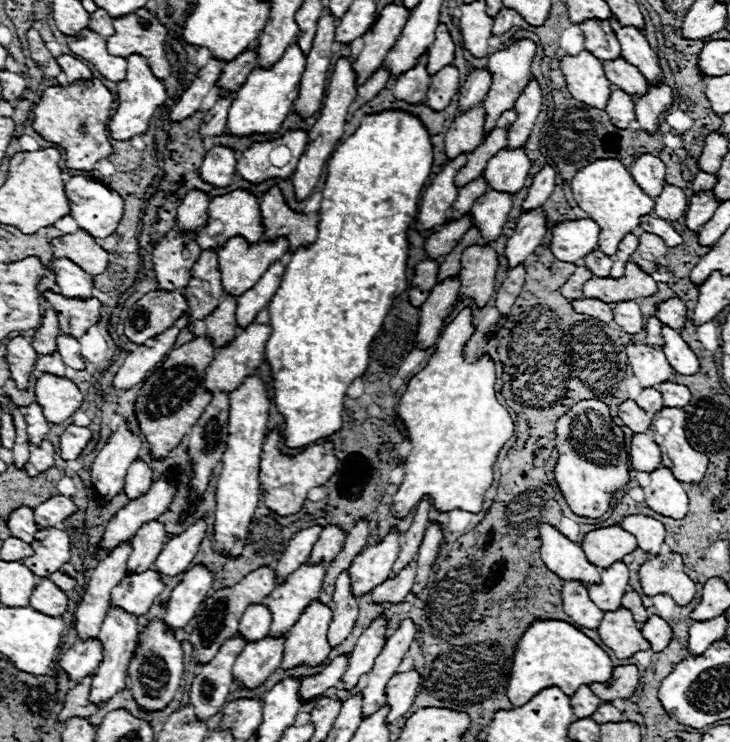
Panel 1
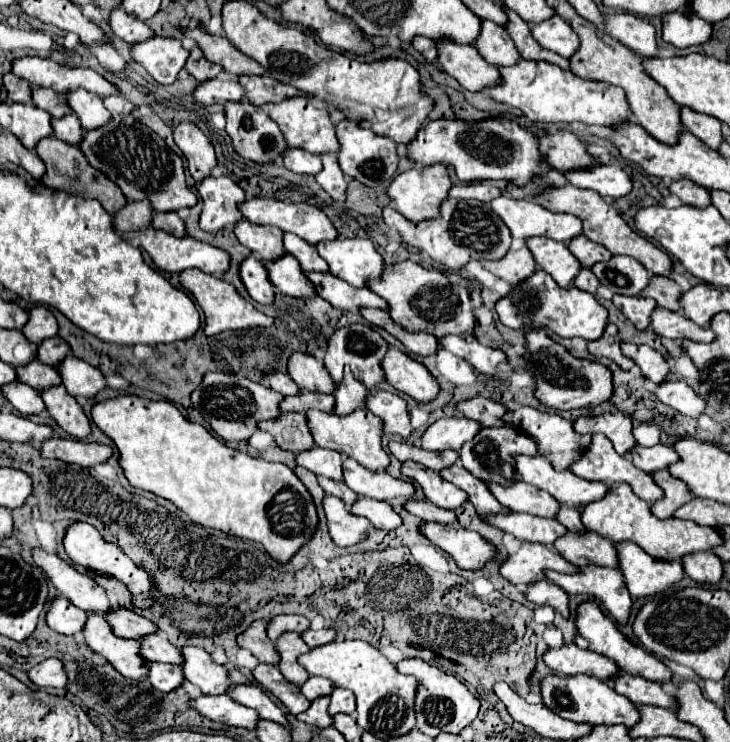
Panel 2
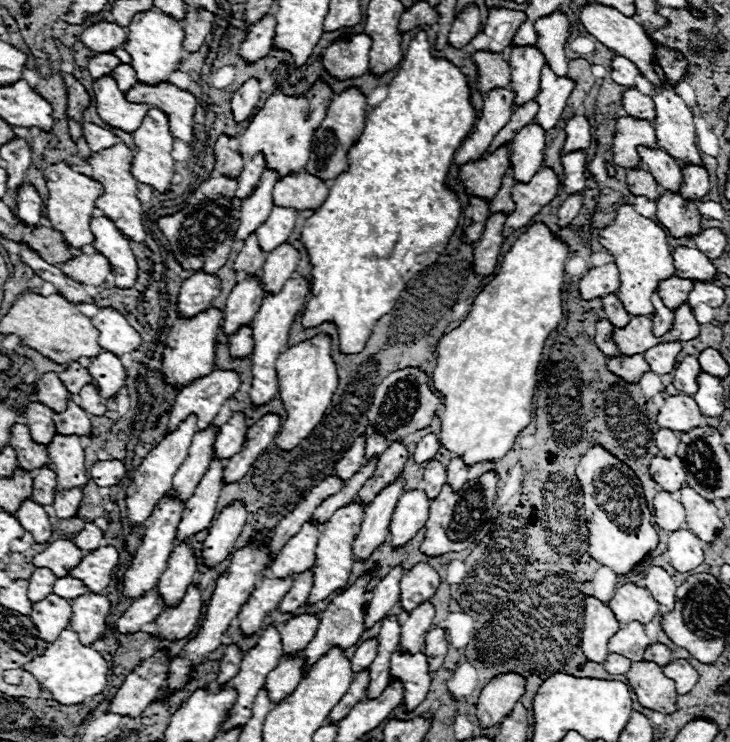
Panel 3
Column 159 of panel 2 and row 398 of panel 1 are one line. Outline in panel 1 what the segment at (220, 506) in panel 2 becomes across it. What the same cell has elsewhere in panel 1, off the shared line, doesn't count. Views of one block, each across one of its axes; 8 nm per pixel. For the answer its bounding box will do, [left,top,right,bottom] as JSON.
[390,308,514,518]

